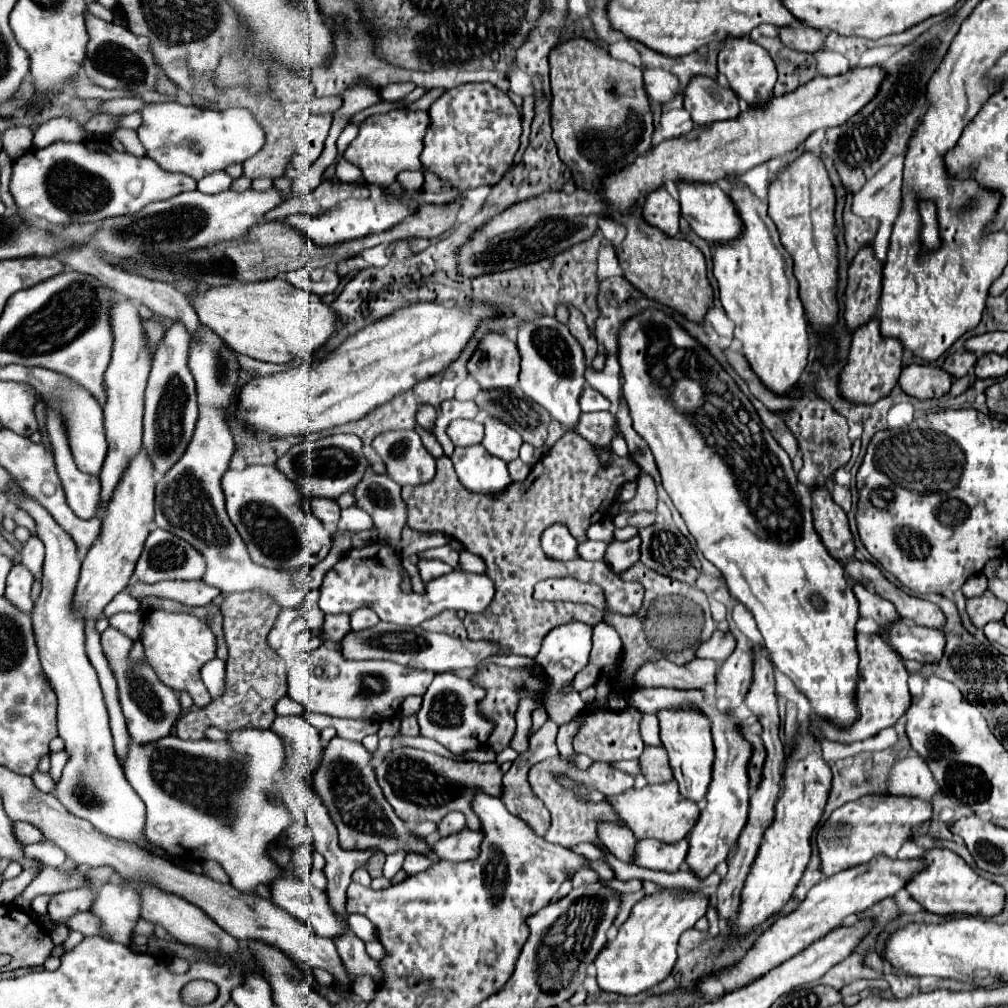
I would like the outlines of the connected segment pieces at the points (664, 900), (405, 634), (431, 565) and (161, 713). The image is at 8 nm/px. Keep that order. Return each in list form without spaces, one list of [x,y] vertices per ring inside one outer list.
[[[662,888],[654,894],[646,894],[632,908],[628,920],[618,930],[618,936],[596,956],[594,964],[598,968],[598,986],[606,992],[634,996],[660,984],[666,976],[670,976],[676,964],[680,934],[690,930],[702,916],[706,916],[708,904],[708,894],[690,890]]]
[[[378,622],[376,626],[360,630],[360,632],[350,630],[340,642],[340,652],[342,652],[342,656],[346,656],[346,660],[390,660],[390,662],[410,666],[416,670],[430,670],[434,674],[472,668],[472,666],[478,666],[484,658],[498,654],[498,650],[490,642],[458,640],[448,634],[426,632],[420,626],[416,626],[416,628],[402,626],[400,628],[400,626],[388,624],[388,622]]]
[[[420,560],[418,562],[418,572],[420,572],[420,578],[424,584],[428,584],[430,580],[434,580],[438,576],[444,576],[450,570],[452,570],[452,566],[444,564],[442,560]]]
[[[108,628],[106,632],[102,632],[100,642],[102,642],[104,654],[106,654],[106,658],[112,666],[112,672],[116,676],[116,682],[118,682],[120,704],[122,704],[122,712],[124,712],[126,726],[128,726],[132,740],[136,744],[150,744],[154,740],[160,740],[162,736],[168,736],[174,722],[180,718],[180,712],[182,712],[176,692],[158,680],[158,676],[154,674],[154,670],[148,662],[136,664],[128,658],[132,640],[126,634],[118,632],[116,628]]]

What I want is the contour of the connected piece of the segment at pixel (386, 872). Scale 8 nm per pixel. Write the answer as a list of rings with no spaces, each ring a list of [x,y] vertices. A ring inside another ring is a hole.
[[[396,850],[392,854],[386,856],[386,861],[383,867],[383,875],[390,880],[392,876],[396,875],[396,872],[402,868],[402,862],[406,858],[406,850]]]

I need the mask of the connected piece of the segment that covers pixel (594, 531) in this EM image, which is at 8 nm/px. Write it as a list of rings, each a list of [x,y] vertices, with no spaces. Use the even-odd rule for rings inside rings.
[[[595,523],[586,530],[586,536],[590,540],[602,540],[602,542],[612,542],[612,532],[614,532],[613,523],[601,524]]]

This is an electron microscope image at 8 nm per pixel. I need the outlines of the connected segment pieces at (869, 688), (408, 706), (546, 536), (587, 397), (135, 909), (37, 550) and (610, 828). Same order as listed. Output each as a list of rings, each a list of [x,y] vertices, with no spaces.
[[[856,634],[856,650],[860,656],[858,674],[860,682],[856,684],[856,704],[858,704],[858,718],[850,726],[838,726],[826,718],[810,714],[810,720],[816,720],[816,740],[828,738],[840,744],[852,744],[858,740],[866,740],[876,736],[880,730],[890,728],[904,716],[906,708],[910,706],[910,692],[908,692],[908,672],[902,664],[902,658],[882,640],[878,634]]]
[[[408,696],[400,706],[400,716],[416,714],[420,710],[420,704],[422,704],[422,696]]]
[[[555,524],[555,526],[556,528],[549,527],[541,535],[541,547],[544,554],[548,558],[554,558],[554,560],[574,560],[574,558],[578,558],[576,538],[568,532],[566,526],[562,526],[562,524]]]
[[[586,386],[582,390],[582,396],[580,396],[580,410],[582,412],[598,412],[598,410],[610,410],[612,404],[608,398],[604,398],[600,392],[596,392],[594,388]]]
[[[108,882],[98,890],[92,912],[102,920],[102,932],[110,934],[114,942],[126,946],[132,942],[132,928],[140,918],[140,900],[132,890]]]
[[[30,536],[30,540],[22,548],[20,562],[34,574],[36,580],[42,578],[42,560],[44,560],[44,544],[40,542],[40,538]]]
[[[598,822],[598,838],[618,860],[632,864],[634,844],[638,842],[638,838],[634,838],[628,828],[616,826],[612,822]]]

